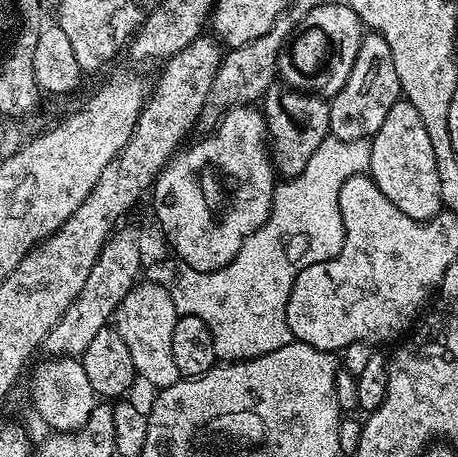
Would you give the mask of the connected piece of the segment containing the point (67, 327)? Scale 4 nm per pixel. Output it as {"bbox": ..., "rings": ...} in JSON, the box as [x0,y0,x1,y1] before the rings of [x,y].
{"bbox":[42,228,142,358],"rings":[[[124,228],[113,231],[111,236],[104,244],[101,253],[98,254],[97,261],[94,262],[93,269],[90,270],[90,276],[86,280],[85,286],[81,293],[70,303],[70,306],[65,310],[64,316],[58,318],[58,322],[46,334],[42,345],[43,351],[52,358],[79,358],[84,355],[86,346],[90,346],[90,341],[98,334],[98,330],[109,327],[110,321],[116,315],[116,309],[120,307],[120,303],[126,298],[126,294],[137,283],[138,277],[141,275],[142,265],[139,258],[138,242],[139,231],[136,228]]]}

